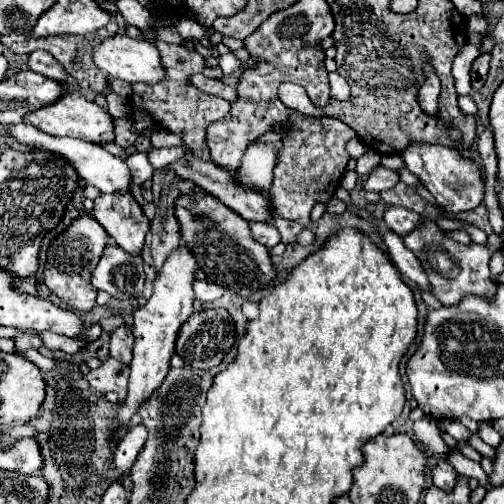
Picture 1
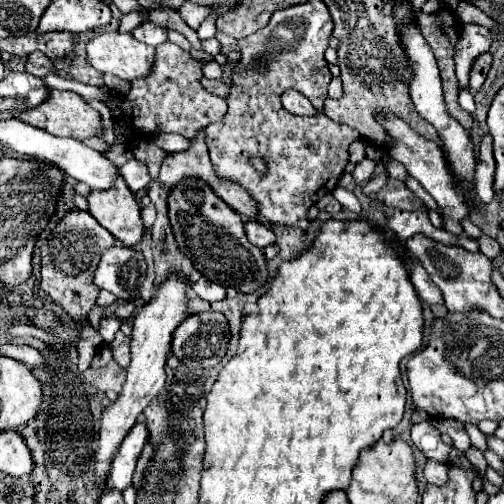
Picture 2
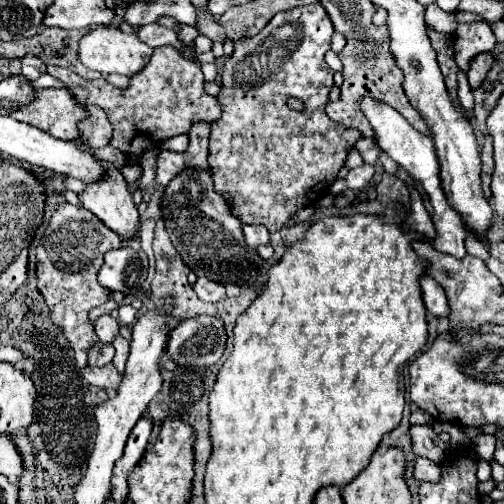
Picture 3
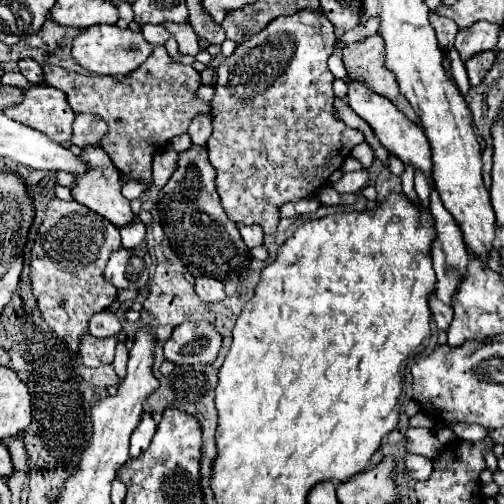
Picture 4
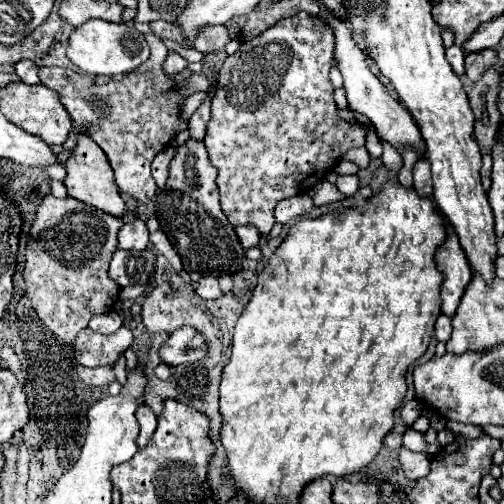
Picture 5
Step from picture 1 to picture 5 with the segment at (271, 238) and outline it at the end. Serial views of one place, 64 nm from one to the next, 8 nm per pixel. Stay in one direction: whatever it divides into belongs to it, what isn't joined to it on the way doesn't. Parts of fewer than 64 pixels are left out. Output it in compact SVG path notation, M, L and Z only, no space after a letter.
M238 226L238 228L236 228L236 236L238 236L242 248L248 250L248 248L252 248L252 246L258 244L260 232L258 232L254 226Z

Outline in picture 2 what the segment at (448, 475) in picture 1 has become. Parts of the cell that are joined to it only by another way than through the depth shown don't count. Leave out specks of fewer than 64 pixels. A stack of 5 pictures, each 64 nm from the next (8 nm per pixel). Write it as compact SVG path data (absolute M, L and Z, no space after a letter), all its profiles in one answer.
M430 458L424 462L424 470L422 472L424 472L426 482L436 484L436 486L442 486L448 480L448 466L440 464L440 462L434 462Z

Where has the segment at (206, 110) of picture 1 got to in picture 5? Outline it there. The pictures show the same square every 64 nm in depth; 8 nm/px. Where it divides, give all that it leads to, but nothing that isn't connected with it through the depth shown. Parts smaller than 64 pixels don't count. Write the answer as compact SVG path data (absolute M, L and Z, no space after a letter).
M146 34L150 46L150 58L136 72L128 74L122 82L114 82L108 76L84 76L68 68L46 66L40 68L40 84L60 94L60 104L70 112L76 128L84 128L86 134L104 150L116 184L122 194L128 194L140 204L154 198L158 186L150 176L150 164L154 156L168 146L168 142L184 130L188 124L180 120L184 100L178 94L178 84L190 76L188 70L170 78L162 72L162 62L168 56L168 48L154 34Z

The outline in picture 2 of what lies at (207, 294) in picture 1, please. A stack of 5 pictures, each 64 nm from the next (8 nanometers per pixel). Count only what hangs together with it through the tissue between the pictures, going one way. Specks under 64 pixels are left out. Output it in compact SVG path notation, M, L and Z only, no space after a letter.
M202 276L198 282L194 282L192 288L194 288L194 292L196 292L202 300L206 300L206 302L218 302L218 300L224 300L224 298L226 298L224 286L212 284L210 280L204 280L204 276Z

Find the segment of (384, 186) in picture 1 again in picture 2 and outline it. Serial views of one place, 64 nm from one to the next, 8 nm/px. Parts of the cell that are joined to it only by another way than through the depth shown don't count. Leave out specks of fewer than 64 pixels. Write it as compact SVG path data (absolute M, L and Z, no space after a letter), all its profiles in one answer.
M380 174L380 176L374 176L372 180L368 180L366 184L364 184L364 188L362 188L362 192L368 196L368 194L372 194L372 192L378 192L384 184L386 184L386 180L388 180L388 174Z

